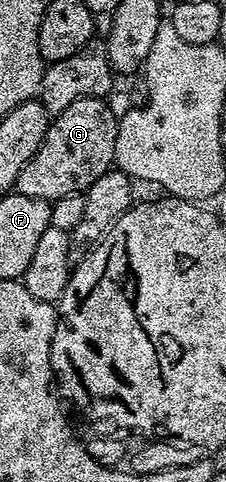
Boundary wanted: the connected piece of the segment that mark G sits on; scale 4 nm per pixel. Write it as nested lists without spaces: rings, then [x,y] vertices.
[[[96,96],[79,98],[79,102],[71,102],[67,110],[56,113],[49,121],[49,129],[31,162],[23,166],[23,174],[19,174],[16,191],[22,192],[27,198],[55,201],[72,192],[84,193],[103,173],[114,167],[113,155],[115,154],[115,134],[117,133],[118,113],[112,112],[105,105],[104,99]]]

